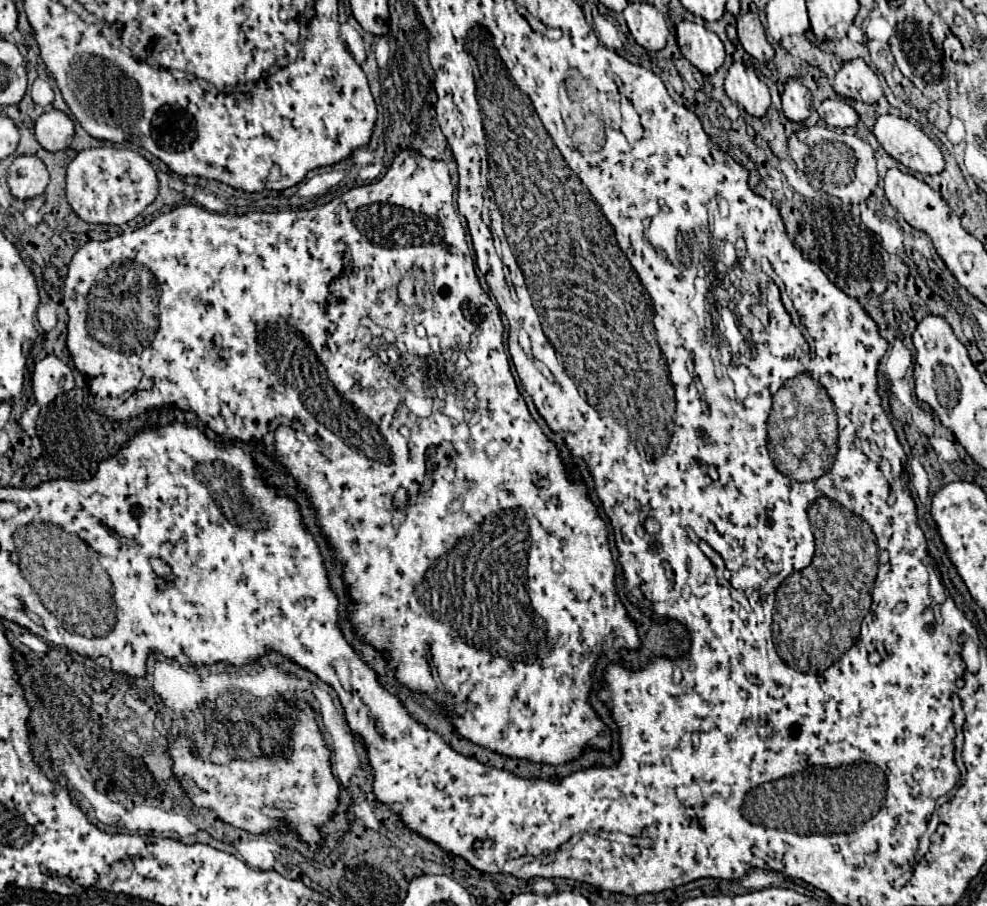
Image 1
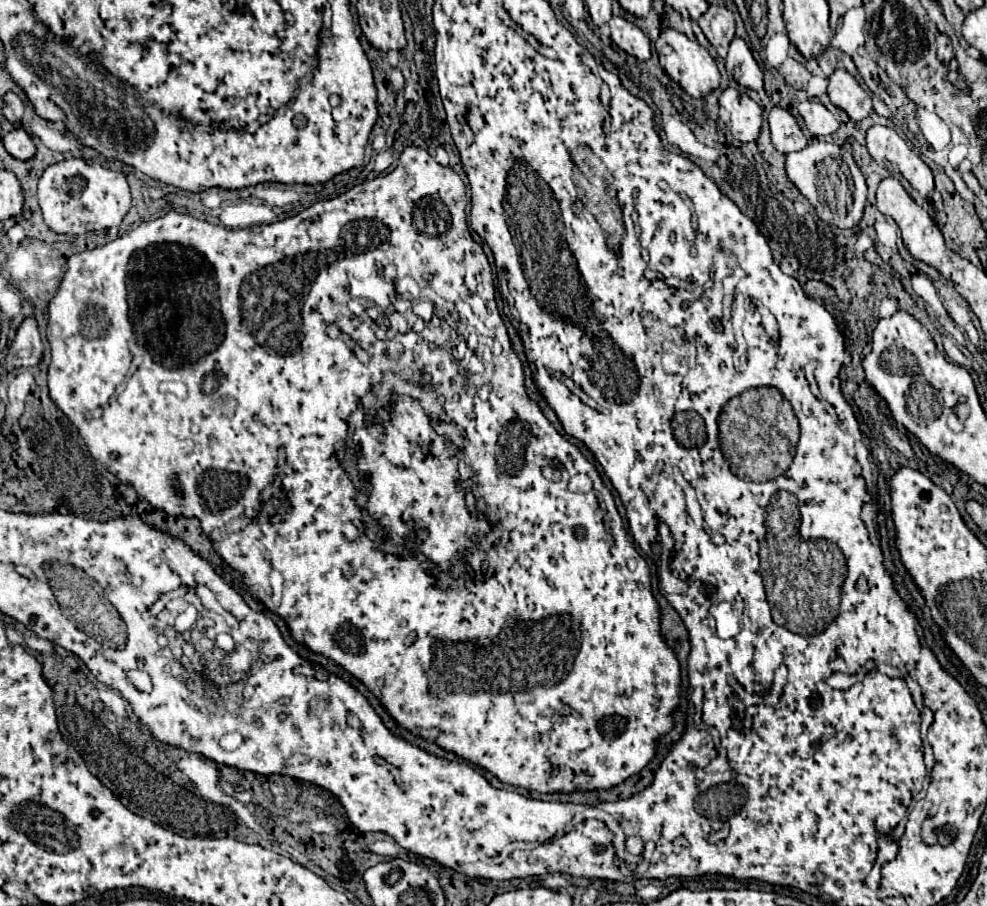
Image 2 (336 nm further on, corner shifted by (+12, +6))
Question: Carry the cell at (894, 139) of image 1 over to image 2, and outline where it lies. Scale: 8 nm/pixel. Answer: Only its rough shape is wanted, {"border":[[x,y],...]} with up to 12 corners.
{"border":[[891,127],[867,131],[867,151],[901,173],[923,197],[933,191],[927,163]]}

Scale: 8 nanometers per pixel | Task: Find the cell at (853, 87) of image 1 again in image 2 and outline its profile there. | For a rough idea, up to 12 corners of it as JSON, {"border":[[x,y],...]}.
{"border":[[845,69],[829,75],[827,95],[853,121],[873,111],[869,93]]}

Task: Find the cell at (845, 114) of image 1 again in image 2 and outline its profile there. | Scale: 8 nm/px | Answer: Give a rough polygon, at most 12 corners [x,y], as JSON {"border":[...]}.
{"border":[[819,99],[801,101],[811,135],[833,135],[839,119]]}

